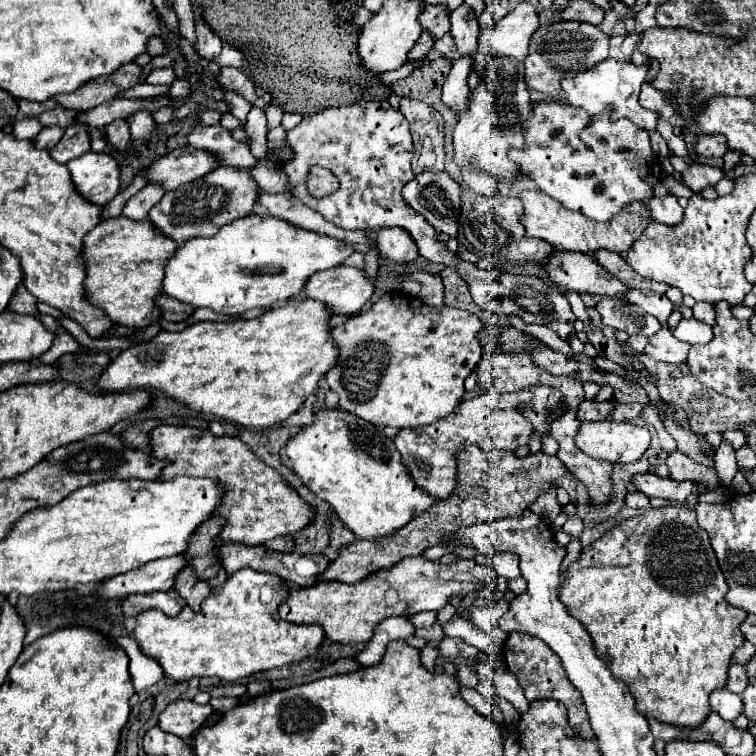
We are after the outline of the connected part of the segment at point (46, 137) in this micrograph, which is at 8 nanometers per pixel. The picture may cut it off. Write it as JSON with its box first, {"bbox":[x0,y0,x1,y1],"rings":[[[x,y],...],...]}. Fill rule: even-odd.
{"bbox":[32,125,64,149],"rings":[[[58,125],[42,127],[42,131],[32,139],[32,143],[34,143],[34,147],[38,147],[38,149],[52,149],[52,147],[60,141],[62,135],[64,135],[64,129],[58,127]]]}

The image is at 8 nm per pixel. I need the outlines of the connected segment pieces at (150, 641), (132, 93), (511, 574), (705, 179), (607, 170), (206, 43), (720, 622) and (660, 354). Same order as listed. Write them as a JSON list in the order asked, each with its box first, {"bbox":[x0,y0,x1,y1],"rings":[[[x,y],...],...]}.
[{"bbox":[132,567,324,683],"rings":[[[244,567],[230,575],[224,585],[212,589],[202,601],[202,611],[194,613],[190,607],[176,617],[148,609],[136,617],[132,637],[140,651],[158,661],[164,675],[174,681],[190,681],[194,677],[218,677],[234,683],[256,671],[302,661],[314,655],[324,637],[318,625],[294,625],[278,617],[278,605],[288,597],[288,587],[276,575],[258,573]]]},{"bbox":[116,82,170,99],"rings":[[[146,82],[143,84],[137,84],[136,86],[122,91],[116,98],[124,99],[136,99],[136,98],[148,98],[160,95],[167,95],[170,87],[161,85],[150,85]]]},{"bbox":[492,553,520,579],"rings":[[[498,553],[492,559],[492,565],[496,569],[496,573],[504,579],[516,579],[520,577],[520,569],[518,569],[518,555],[514,553]]]},{"bbox":[672,157,724,193],"rings":[[[674,157],[674,161],[672,161],[672,165],[674,165],[674,167],[684,167],[684,169],[678,171],[678,173],[684,175],[684,185],[690,187],[690,189],[696,191],[696,193],[700,193],[700,191],[706,189],[706,187],[714,187],[714,185],[722,179],[722,175],[724,175],[724,171],[722,171],[720,167],[702,165],[702,163],[686,165],[682,159],[676,159],[676,157]]]},{"bbox":[508,101,662,221],"rings":[[[538,101],[532,103],[530,117],[522,123],[524,131],[524,147],[508,149],[508,157],[520,167],[520,171],[538,185],[538,189],[558,203],[566,205],[566,209],[580,211],[582,215],[594,221],[608,221],[614,217],[626,203],[632,201],[648,201],[652,197],[654,185],[662,177],[660,163],[656,161],[650,149],[650,137],[646,131],[634,127],[630,121],[620,119],[612,121],[612,111],[590,115],[582,107],[572,107],[556,101]]]},{"bbox":[194,15,222,61],"rings":[[[194,15],[196,21],[196,55],[200,55],[206,61],[212,61],[220,55],[222,49],[222,41],[210,31],[210,27],[200,19],[200,15]]]},{"bbox":[560,505,746,727],"rings":[[[684,505],[680,507],[664,507],[664,509],[648,509],[644,515],[636,515],[630,519],[620,521],[620,525],[614,525],[610,531],[606,531],[606,535],[594,543],[590,543],[588,547],[582,549],[580,557],[568,565],[568,569],[562,573],[562,583],[560,583],[560,601],[566,605],[568,613],[572,617],[576,617],[586,631],[590,633],[594,647],[598,651],[598,657],[604,659],[612,669],[614,669],[614,677],[624,681],[630,689],[630,693],[636,699],[636,709],[646,717],[646,719],[656,719],[668,725],[678,725],[678,727],[696,727],[700,725],[708,713],[710,713],[710,705],[708,705],[708,695],[714,689],[722,689],[726,685],[726,671],[730,667],[732,661],[732,653],[736,651],[736,647],[740,647],[744,643],[744,635],[740,633],[740,623],[746,619],[746,611],[732,607],[730,603],[726,603],[724,595],[728,591],[726,579],[716,563],[716,555],[710,547],[708,535],[704,529],[698,527],[696,523],[696,513]]]},{"bbox":[644,329,690,363],"rings":[[[660,329],[658,333],[654,333],[648,339],[648,345],[646,345],[644,351],[646,351],[648,357],[652,357],[656,361],[686,363],[690,345],[684,343],[684,341],[680,341],[680,339],[676,339],[670,329]]]}]

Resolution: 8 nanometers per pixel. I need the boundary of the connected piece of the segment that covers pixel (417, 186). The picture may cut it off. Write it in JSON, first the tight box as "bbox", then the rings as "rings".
{"bbox":[402,171,460,237],"rings":[[[424,171],[416,175],[402,187],[402,197],[406,203],[420,213],[434,229],[454,237],[458,233],[458,217],[460,217],[460,187],[450,179],[446,171]]]}

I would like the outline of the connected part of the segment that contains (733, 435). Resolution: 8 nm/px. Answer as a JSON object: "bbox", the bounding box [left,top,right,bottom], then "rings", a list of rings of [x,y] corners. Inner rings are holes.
{"bbox":[722,429,746,449],"rings":[[[732,429],[732,431],[724,431],[722,433],[722,439],[728,441],[734,449],[740,449],[746,445],[746,439],[744,439],[744,433],[740,429]]]}

